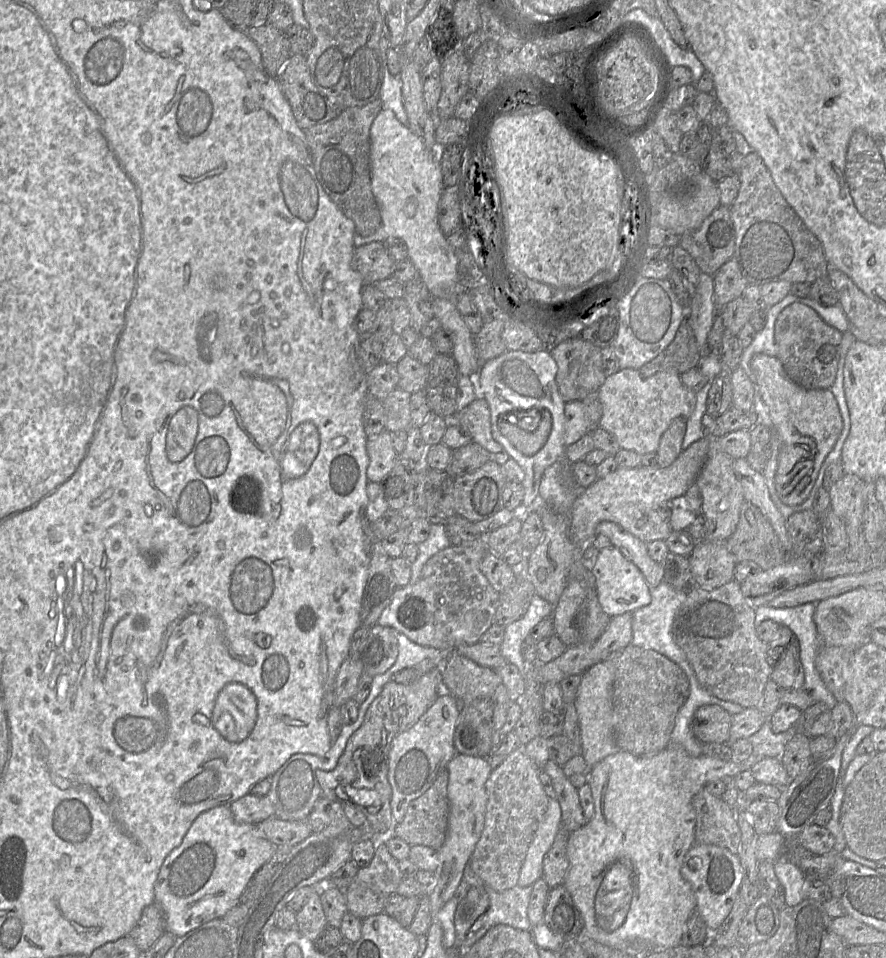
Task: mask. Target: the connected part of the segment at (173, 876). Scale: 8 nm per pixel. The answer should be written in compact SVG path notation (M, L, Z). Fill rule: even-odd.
M220 805L214 807L205 812L202 812L196 817L189 830L185 834L184 838L182 839L181 844L178 847L174 848L166 856L155 881L154 902L159 904L164 912L165 932L169 932L175 937L184 936L191 930L198 928L206 922L209 922L216 918L222 918L232 907L234 907L237 904L238 899L244 892L253 875L256 873L257 870L259 870L265 863L267 863L272 858L275 851L277 850L276 845L274 845L259 834L255 825L256 824L236 822L228 805Z

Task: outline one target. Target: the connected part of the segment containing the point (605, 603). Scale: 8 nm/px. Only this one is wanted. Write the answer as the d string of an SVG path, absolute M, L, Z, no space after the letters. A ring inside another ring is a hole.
M615 547L599 551L591 573L595 578L595 588L601 608L611 618L633 612L651 602L651 589L642 573Z

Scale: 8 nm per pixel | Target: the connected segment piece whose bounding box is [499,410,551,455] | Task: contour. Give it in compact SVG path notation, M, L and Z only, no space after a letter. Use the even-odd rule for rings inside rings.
M541 410L534 425L519 421L517 424L500 423L499 430L522 454L533 455L543 447L550 434L551 416L547 410Z

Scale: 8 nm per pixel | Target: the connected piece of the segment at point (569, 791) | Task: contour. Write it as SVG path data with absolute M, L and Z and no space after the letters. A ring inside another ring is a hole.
M548 760L542 767L551 778L561 807L561 827L569 833L578 830L587 822L580 804L578 789L565 776L562 766Z

